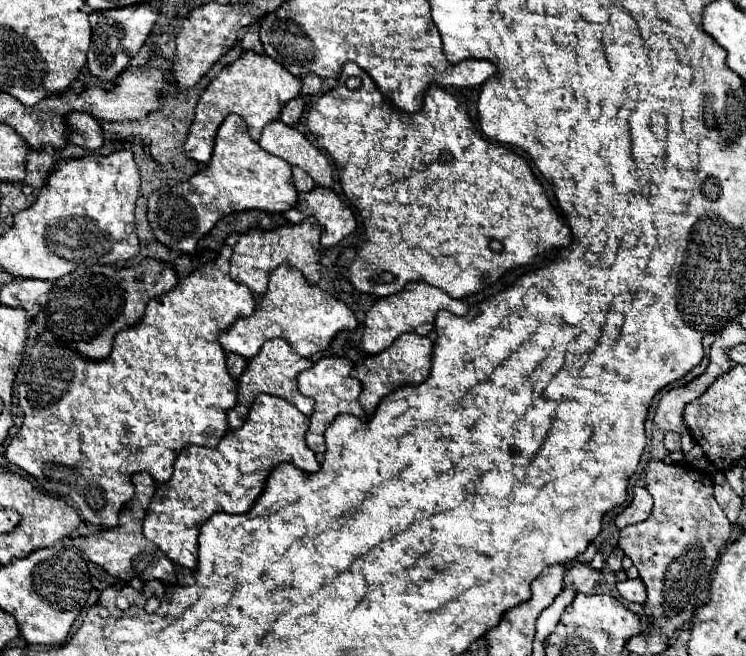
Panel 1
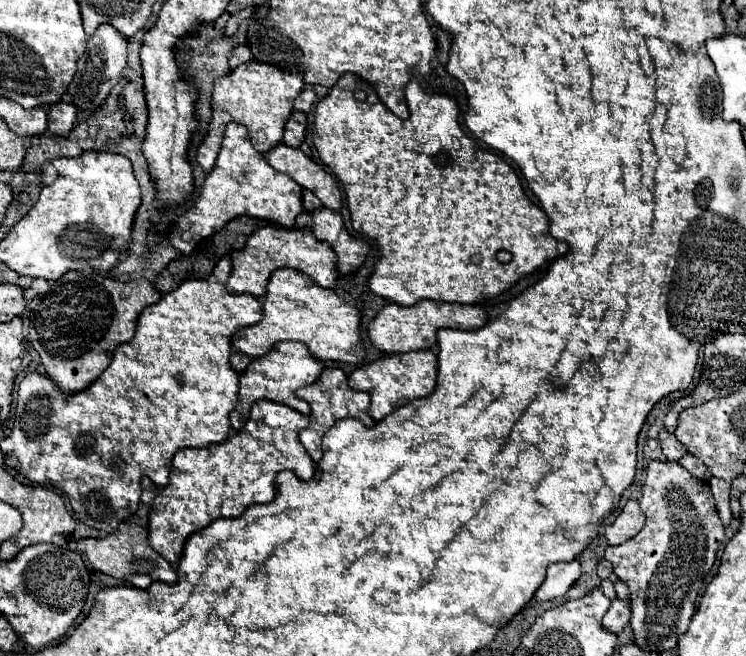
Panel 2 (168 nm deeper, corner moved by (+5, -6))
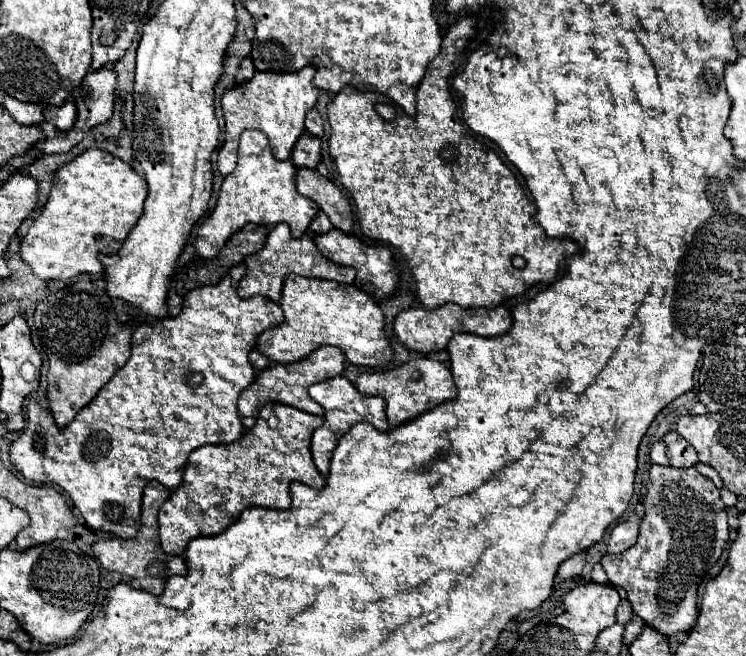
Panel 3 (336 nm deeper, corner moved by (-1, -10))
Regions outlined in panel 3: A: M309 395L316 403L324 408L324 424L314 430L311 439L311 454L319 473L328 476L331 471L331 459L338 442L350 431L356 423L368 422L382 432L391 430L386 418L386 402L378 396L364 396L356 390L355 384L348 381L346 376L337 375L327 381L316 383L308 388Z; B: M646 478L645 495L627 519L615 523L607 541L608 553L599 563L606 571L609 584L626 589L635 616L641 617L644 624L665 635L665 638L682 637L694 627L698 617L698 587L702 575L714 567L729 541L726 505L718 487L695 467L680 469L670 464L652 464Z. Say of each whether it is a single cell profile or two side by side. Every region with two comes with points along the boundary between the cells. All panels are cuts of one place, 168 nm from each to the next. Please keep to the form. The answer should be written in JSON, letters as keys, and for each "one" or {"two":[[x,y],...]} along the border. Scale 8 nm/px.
{"A":"one","B":{"two":[[641,499],[643,515],[638,525],[635,542],[622,552],[608,553]]}}

